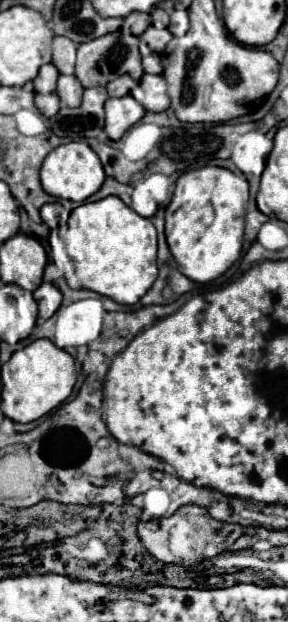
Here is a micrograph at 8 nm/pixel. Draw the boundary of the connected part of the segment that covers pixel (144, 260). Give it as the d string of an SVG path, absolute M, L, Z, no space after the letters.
M107 196L97 202L85 202L85 204L77 206L73 212L70 211L69 222L55 229L49 228L49 230L49 238L51 238L51 232L57 230L57 236L65 244L67 256L73 260L73 272L77 274L81 288L72 289L93 290L97 294L113 298L119 304L135 304L151 288L151 284L157 278L159 270L157 270L155 226L151 224L149 218L143 218L137 212L133 212L129 206L125 206L117 196Z

